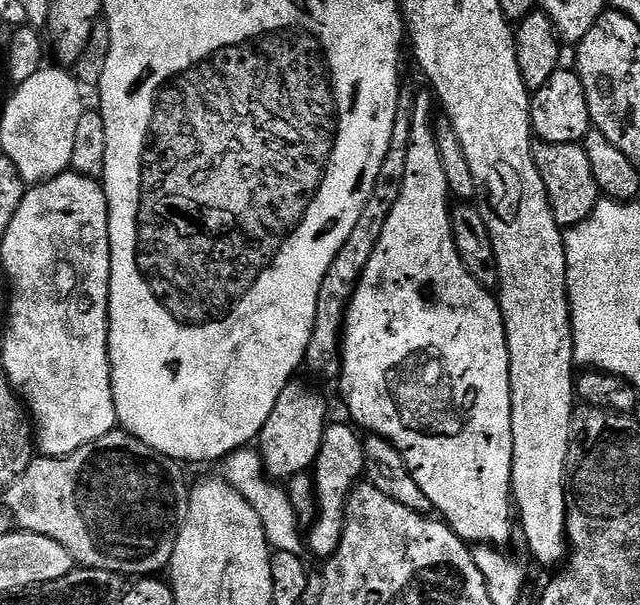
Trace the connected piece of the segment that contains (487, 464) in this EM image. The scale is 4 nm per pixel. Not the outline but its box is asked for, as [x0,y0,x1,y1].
[339,92,515,547]

